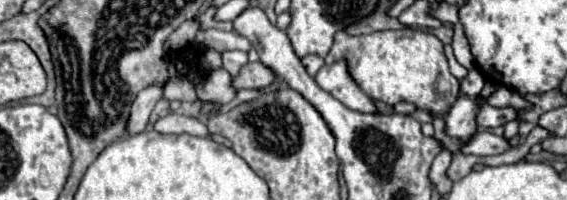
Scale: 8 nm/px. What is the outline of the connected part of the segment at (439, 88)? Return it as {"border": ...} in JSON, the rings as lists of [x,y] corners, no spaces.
{"border":[[[401,28],[383,30],[367,36],[351,36],[337,32],[333,48],[325,56],[325,64],[345,60],[351,78],[371,98],[385,104],[411,102],[421,110],[435,114],[447,114],[449,106],[459,96],[459,80],[449,72],[443,42],[423,30]]]}

